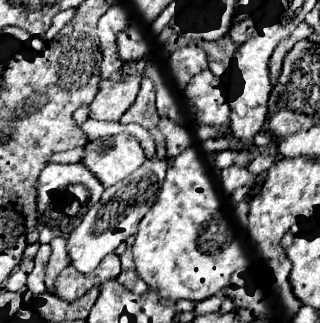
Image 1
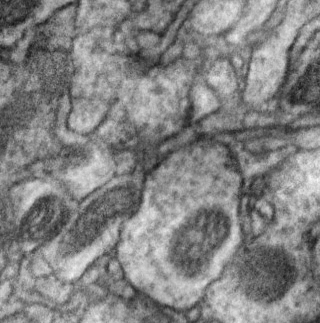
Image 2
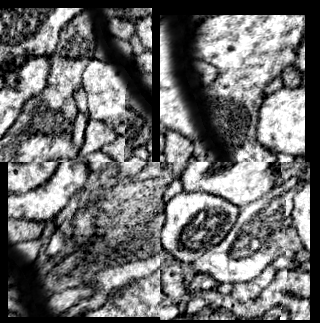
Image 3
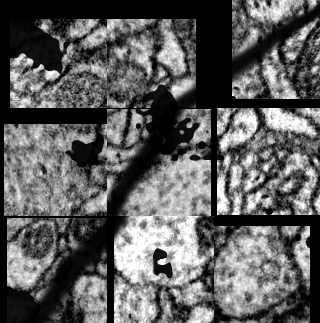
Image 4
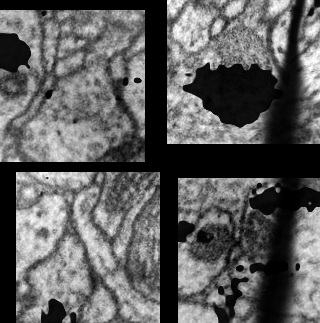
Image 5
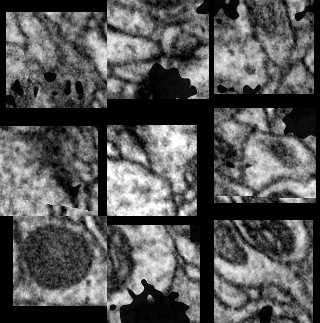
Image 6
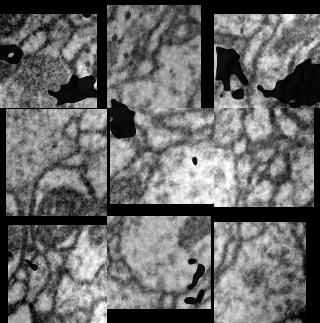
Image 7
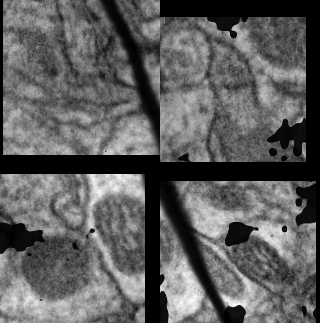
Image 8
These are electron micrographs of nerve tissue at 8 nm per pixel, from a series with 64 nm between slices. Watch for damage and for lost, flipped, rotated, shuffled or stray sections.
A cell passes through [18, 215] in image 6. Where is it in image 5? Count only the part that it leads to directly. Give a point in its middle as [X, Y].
[81, 122]

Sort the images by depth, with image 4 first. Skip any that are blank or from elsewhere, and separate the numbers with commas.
4, 5, 7, 1, 2, 8, 3, 6

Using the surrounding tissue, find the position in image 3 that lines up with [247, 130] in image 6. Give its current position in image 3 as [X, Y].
[101, 152]

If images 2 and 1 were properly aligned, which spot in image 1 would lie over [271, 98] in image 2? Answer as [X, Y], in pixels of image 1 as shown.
[256, 106]

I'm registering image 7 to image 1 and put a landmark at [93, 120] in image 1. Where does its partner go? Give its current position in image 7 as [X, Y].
[79, 131]

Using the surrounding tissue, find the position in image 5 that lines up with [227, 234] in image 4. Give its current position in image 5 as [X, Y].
[54, 84]

